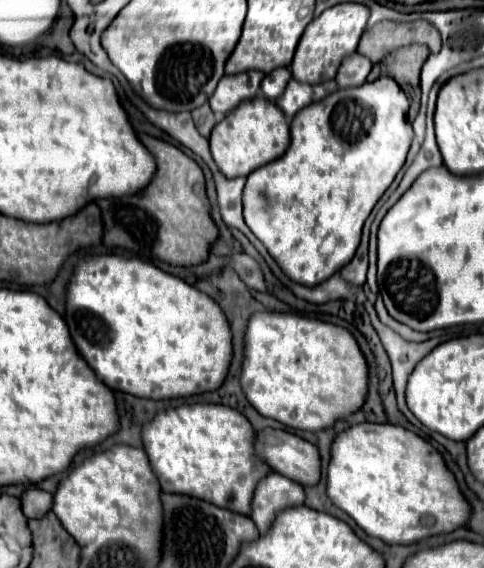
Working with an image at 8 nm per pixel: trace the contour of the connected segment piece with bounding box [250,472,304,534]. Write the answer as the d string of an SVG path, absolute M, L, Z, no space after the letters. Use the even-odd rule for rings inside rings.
M270 472L258 482L254 490L250 518L254 520L258 530L264 534L270 528L276 512L288 506L298 506L302 502L304 502L304 488L298 482L282 474Z

